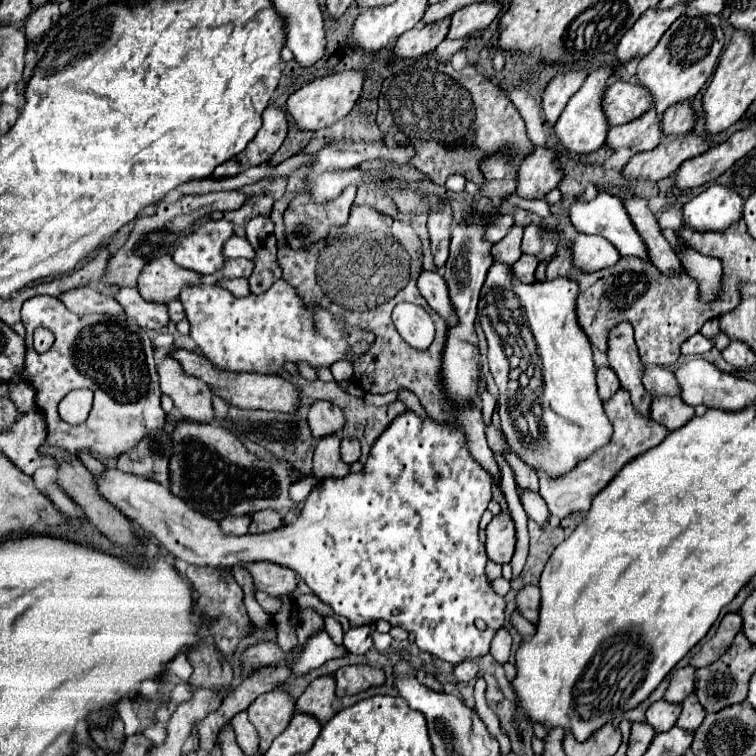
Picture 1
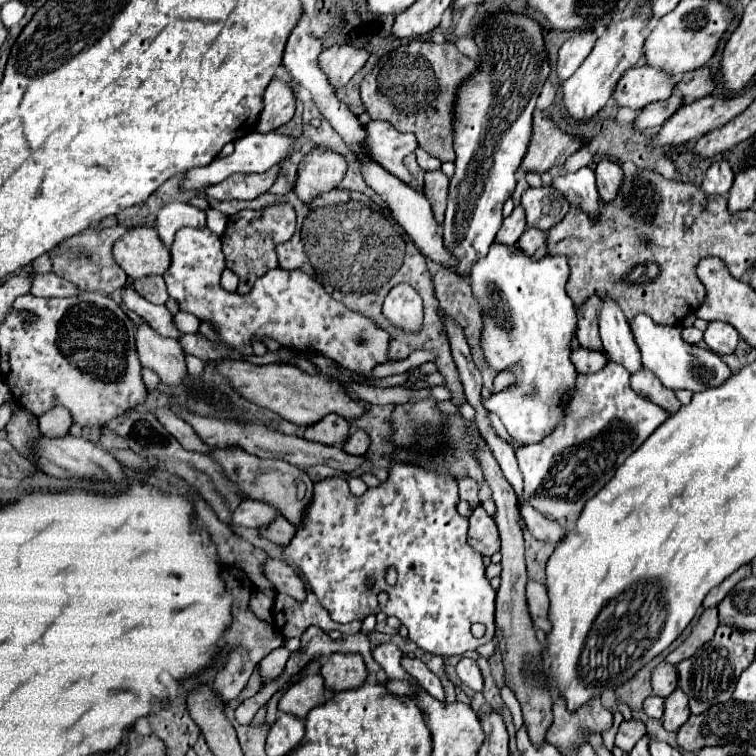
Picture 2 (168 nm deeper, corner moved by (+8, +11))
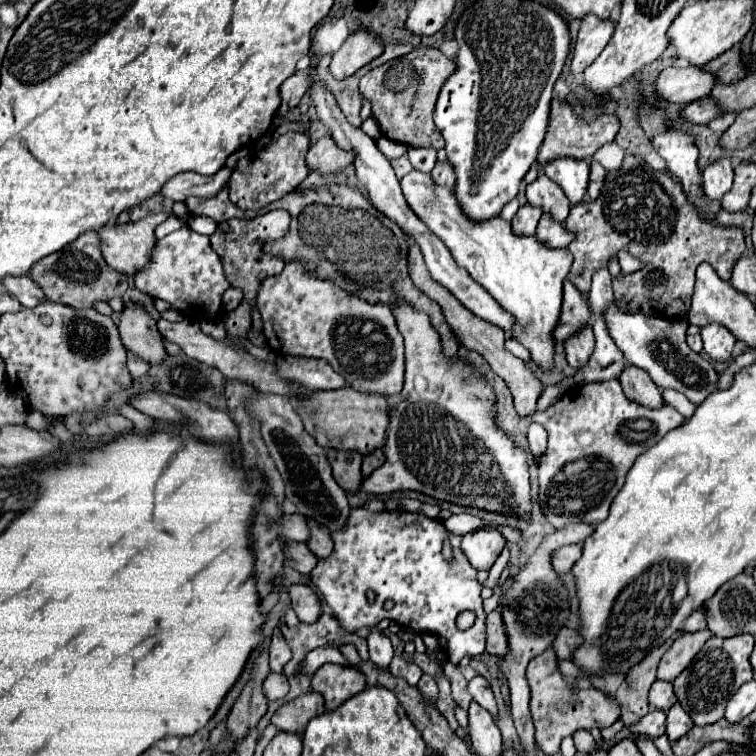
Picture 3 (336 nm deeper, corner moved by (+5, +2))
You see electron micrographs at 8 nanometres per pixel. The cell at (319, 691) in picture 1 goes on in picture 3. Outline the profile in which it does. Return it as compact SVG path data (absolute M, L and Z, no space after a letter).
M316 692L302 694L286 704L282 704L274 716L272 724L282 730L282 732L292 732L292 734L302 734L310 718L320 716L324 712L324 698Z

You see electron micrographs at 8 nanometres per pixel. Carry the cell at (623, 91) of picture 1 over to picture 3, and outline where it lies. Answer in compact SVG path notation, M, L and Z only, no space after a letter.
M670 66L656 80L656 92L670 102L690 104L710 96L718 80L712 72L696 66Z

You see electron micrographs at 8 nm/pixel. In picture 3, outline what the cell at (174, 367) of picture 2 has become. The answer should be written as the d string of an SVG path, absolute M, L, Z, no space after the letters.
M124 304L118 322L120 338L128 350L138 354L150 364L162 362L166 350L162 346L162 336L158 334L156 320L140 304Z

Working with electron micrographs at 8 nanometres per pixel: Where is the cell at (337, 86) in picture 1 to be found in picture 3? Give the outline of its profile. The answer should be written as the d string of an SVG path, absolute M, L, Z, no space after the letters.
M358 30L346 38L342 48L332 56L330 72L334 78L348 78L368 62L372 62L376 56L380 56L384 50L384 44L374 32Z

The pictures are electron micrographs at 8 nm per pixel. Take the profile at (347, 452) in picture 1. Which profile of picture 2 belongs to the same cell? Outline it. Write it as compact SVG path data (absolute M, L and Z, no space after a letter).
M361 429L353 431L351 437L347 437L347 441L343 443L343 451L349 455L363 455L369 447L369 435Z

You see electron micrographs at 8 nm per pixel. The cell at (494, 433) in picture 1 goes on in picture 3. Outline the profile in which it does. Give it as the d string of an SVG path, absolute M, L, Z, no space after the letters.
M572 544L572 546L564 546L560 550L556 550L552 564L554 570L560 574L572 574L572 566L574 562L578 562L578 558L582 556L582 544Z

